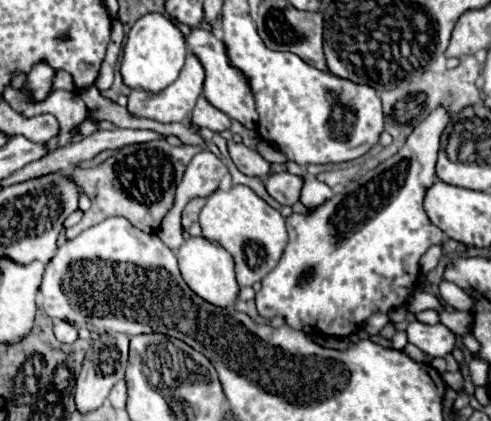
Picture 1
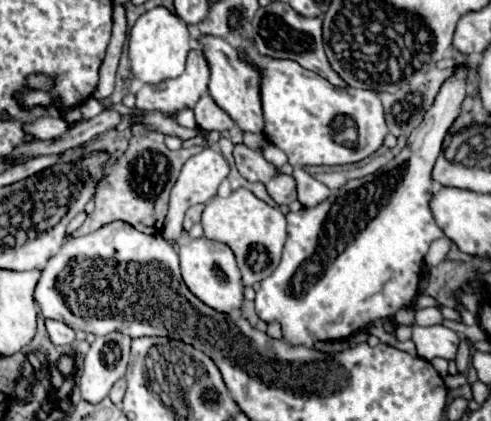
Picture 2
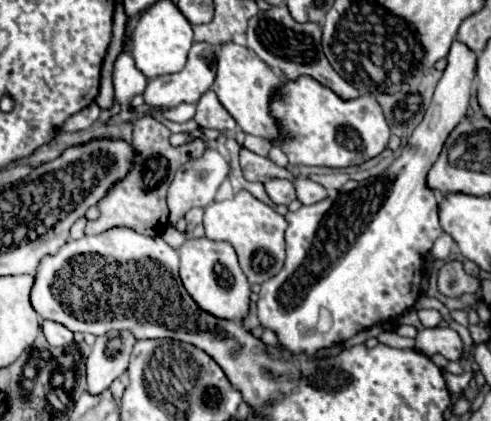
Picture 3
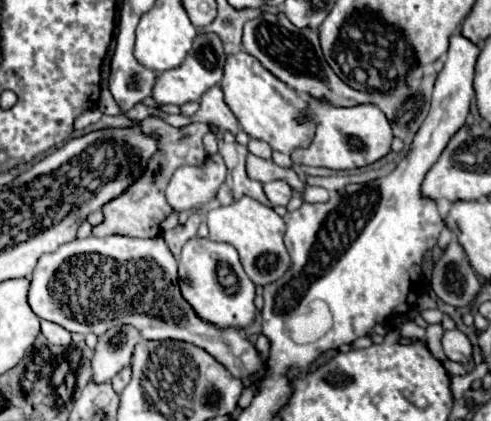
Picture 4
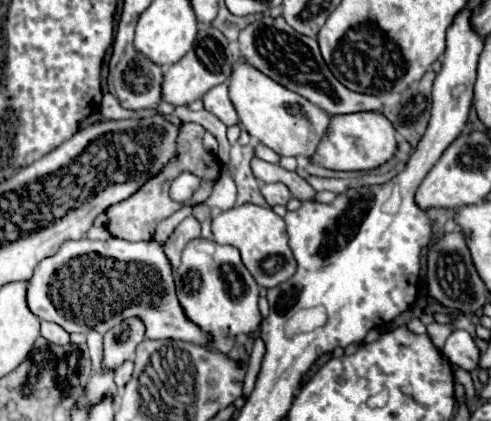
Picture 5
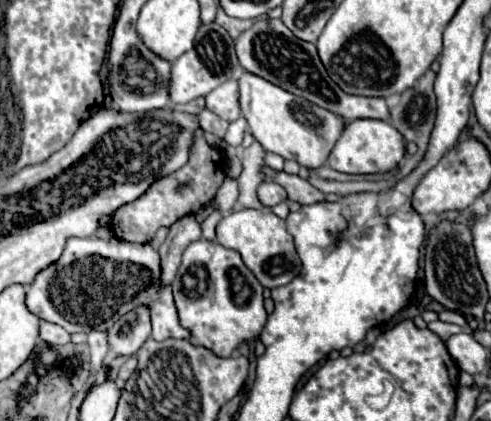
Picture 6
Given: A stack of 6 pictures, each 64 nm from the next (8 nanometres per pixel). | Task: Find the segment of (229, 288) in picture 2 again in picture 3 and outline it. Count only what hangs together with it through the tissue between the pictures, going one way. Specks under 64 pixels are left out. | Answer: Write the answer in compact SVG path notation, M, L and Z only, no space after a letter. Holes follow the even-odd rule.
M188 238L180 252L180 278L186 292L196 300L204 312L226 318L226 320L244 320L250 312L250 284L244 276L238 256L228 242L214 242L208 238Z

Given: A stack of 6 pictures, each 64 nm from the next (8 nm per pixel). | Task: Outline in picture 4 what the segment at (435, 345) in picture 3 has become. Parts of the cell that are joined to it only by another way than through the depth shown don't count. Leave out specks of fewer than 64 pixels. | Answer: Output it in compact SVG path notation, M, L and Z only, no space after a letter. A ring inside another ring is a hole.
M446 330L442 338L444 354L460 364L468 364L472 358L472 344L462 330Z

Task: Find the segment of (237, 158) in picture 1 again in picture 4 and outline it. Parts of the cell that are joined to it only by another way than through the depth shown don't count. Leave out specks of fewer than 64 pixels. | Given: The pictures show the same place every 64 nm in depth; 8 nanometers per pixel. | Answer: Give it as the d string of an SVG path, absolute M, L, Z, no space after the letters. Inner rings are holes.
M248 154L246 170L248 170L248 176L250 176L252 180L258 180L258 182L284 180L286 184L290 184L290 188L292 188L296 194L302 194L302 192L306 190L306 182L302 182L292 168L280 168L280 166L274 164L272 160L264 160L264 158L258 158L258 156L254 156L254 154Z

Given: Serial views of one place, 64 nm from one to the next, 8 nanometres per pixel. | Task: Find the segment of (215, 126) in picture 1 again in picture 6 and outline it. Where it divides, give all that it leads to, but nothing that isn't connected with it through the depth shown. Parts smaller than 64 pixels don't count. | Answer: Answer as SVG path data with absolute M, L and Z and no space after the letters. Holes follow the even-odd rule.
M228 80L214 88L206 96L206 108L220 118L232 122L240 116L240 100L238 100L238 84L236 80Z

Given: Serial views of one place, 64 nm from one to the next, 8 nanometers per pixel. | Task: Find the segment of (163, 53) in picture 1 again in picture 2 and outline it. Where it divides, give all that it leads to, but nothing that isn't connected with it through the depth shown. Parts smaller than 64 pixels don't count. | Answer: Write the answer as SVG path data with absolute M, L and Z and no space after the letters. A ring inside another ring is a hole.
M156 6L142 14L134 28L130 30L130 72L132 78L146 82L146 84L158 84L166 78L176 78L184 72L186 56L192 48L190 32L184 20L180 20L174 12L170 12L166 6Z

